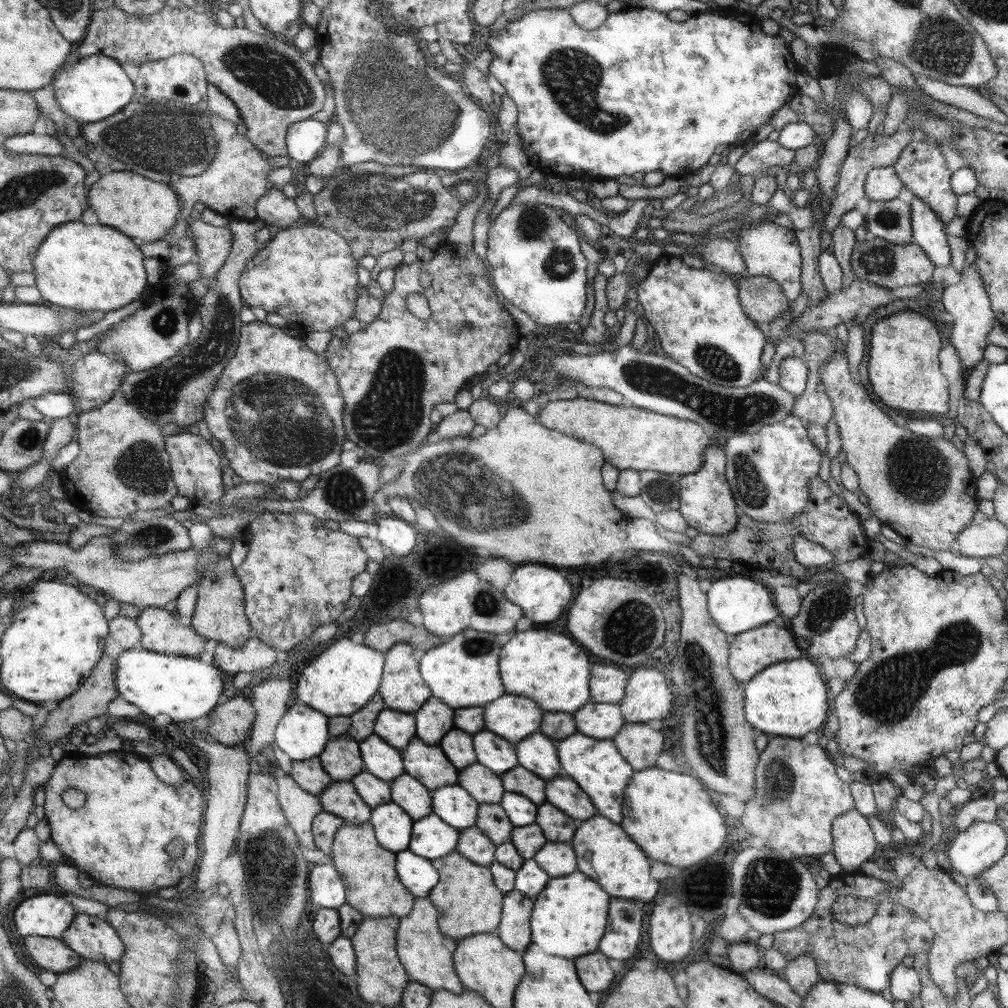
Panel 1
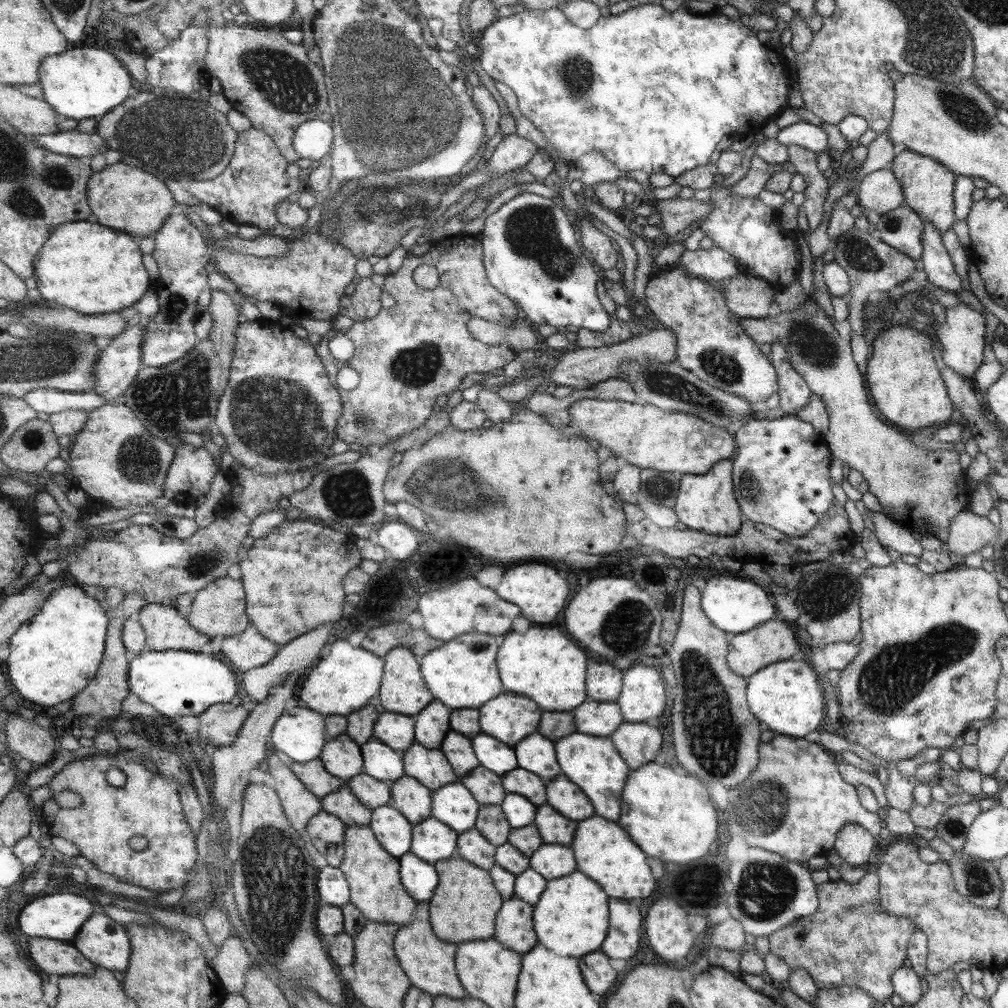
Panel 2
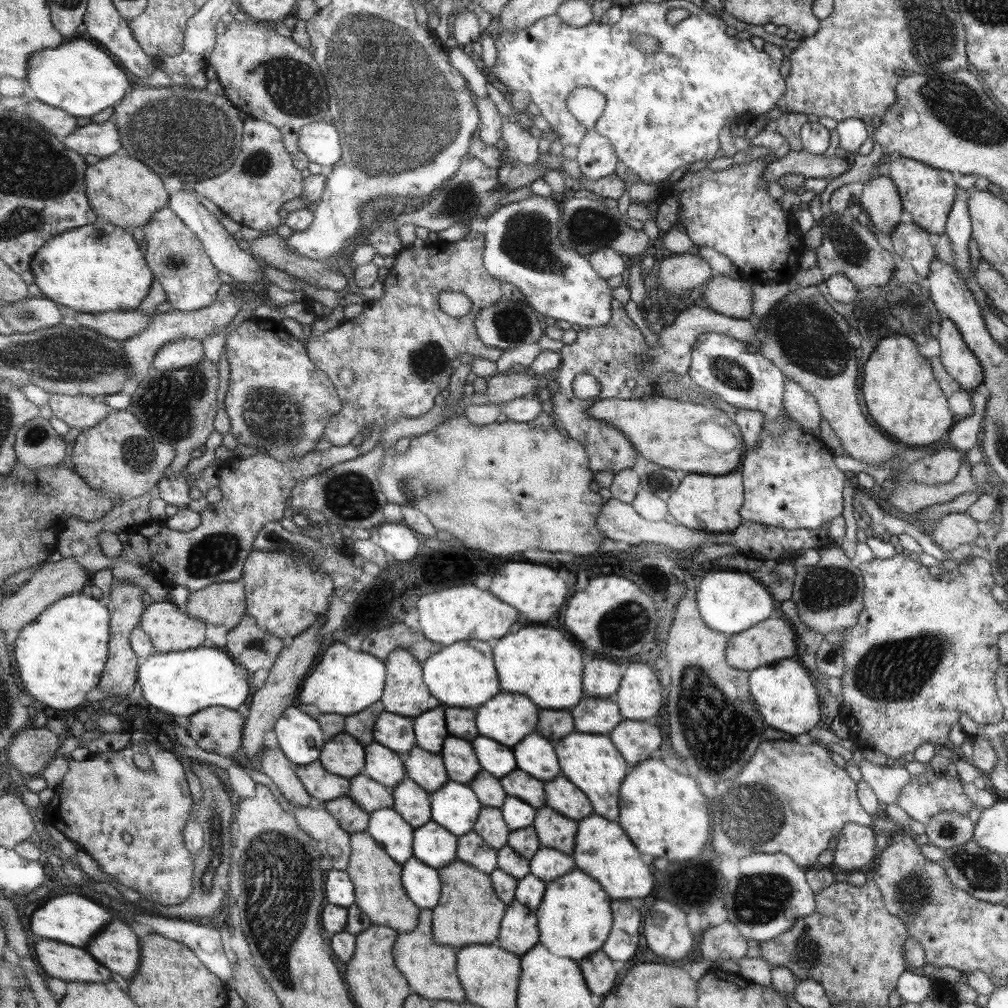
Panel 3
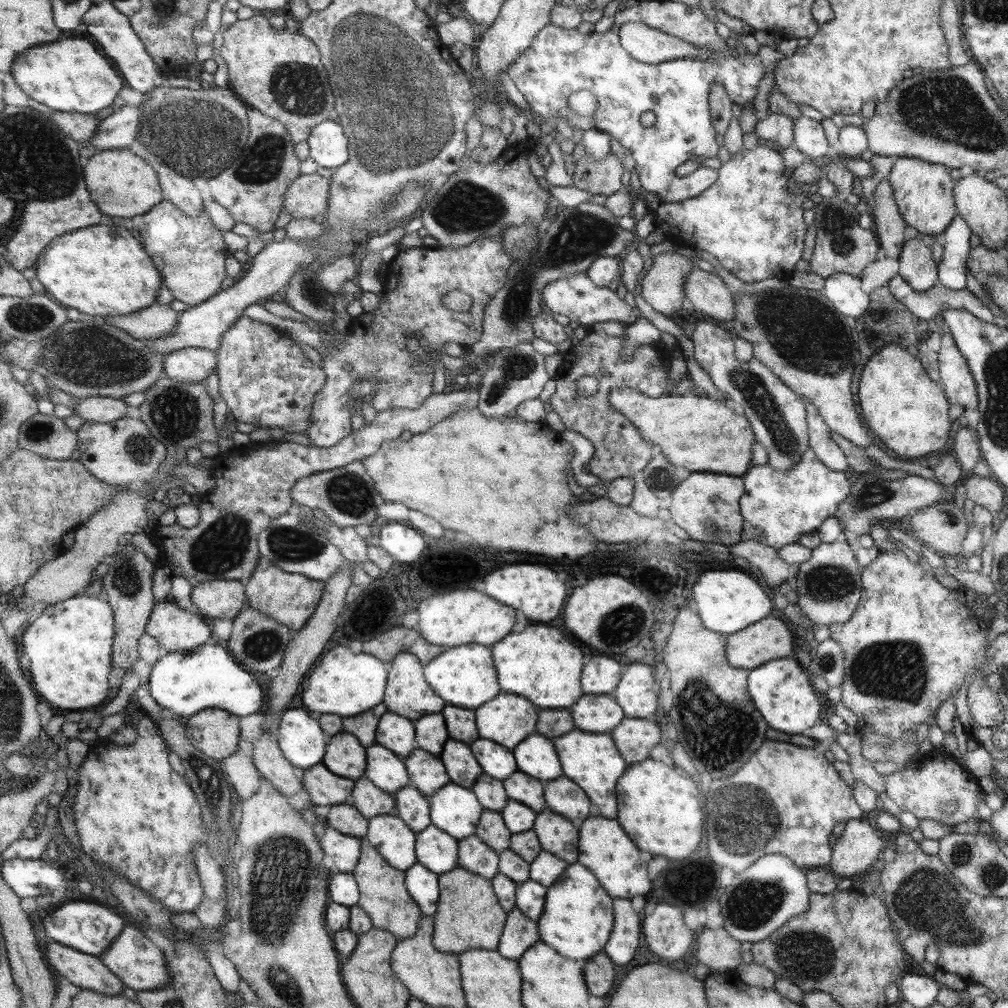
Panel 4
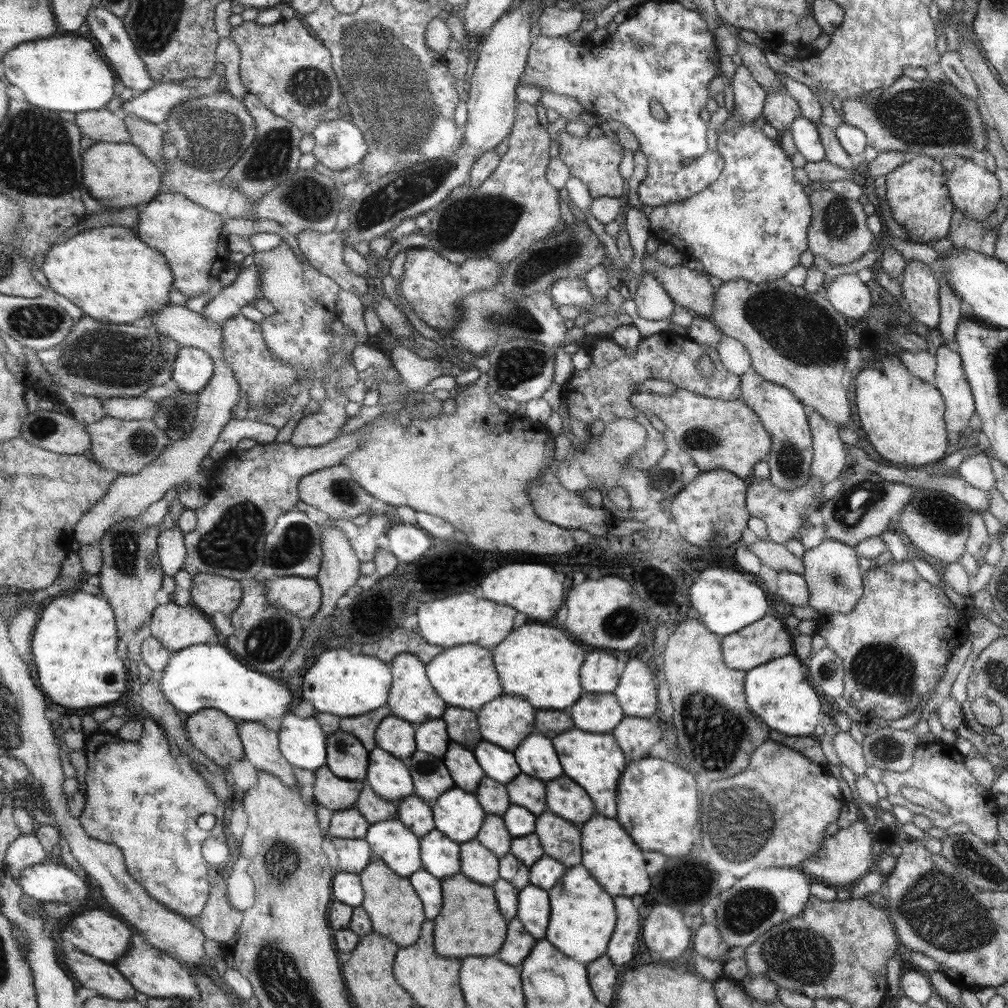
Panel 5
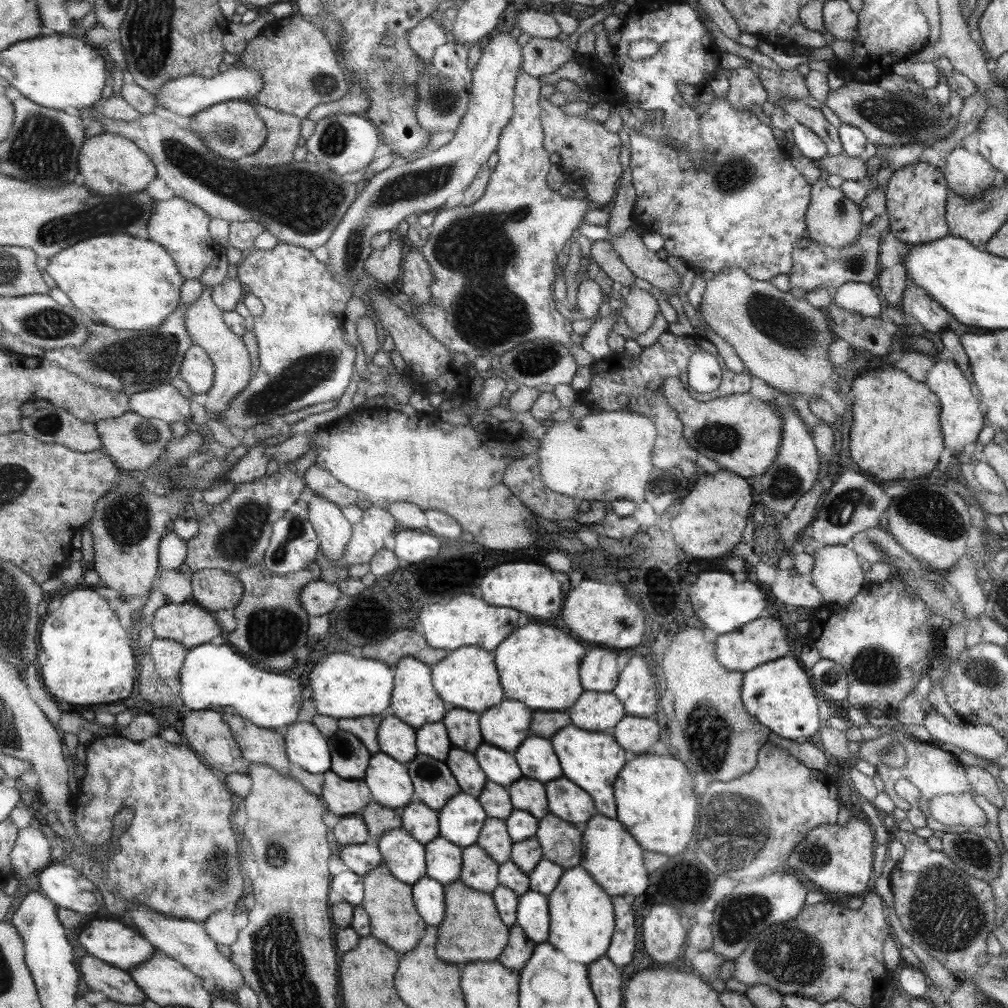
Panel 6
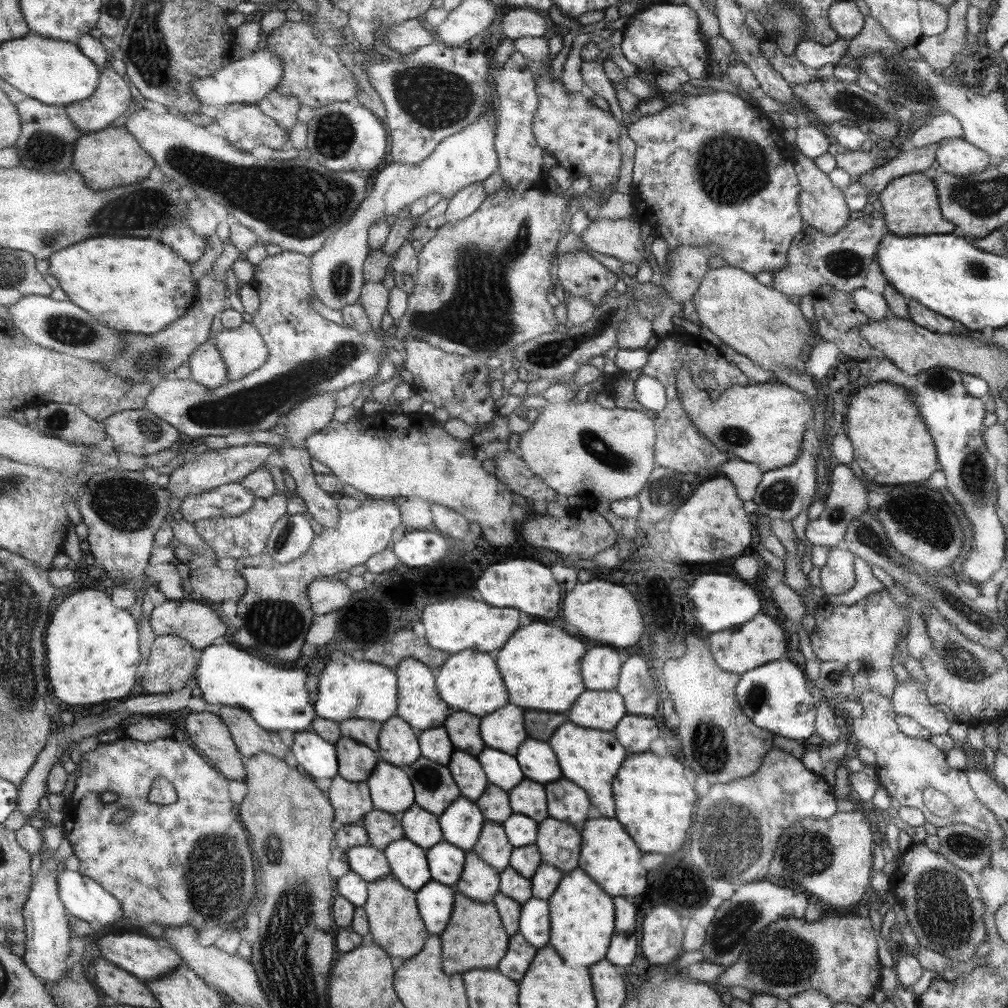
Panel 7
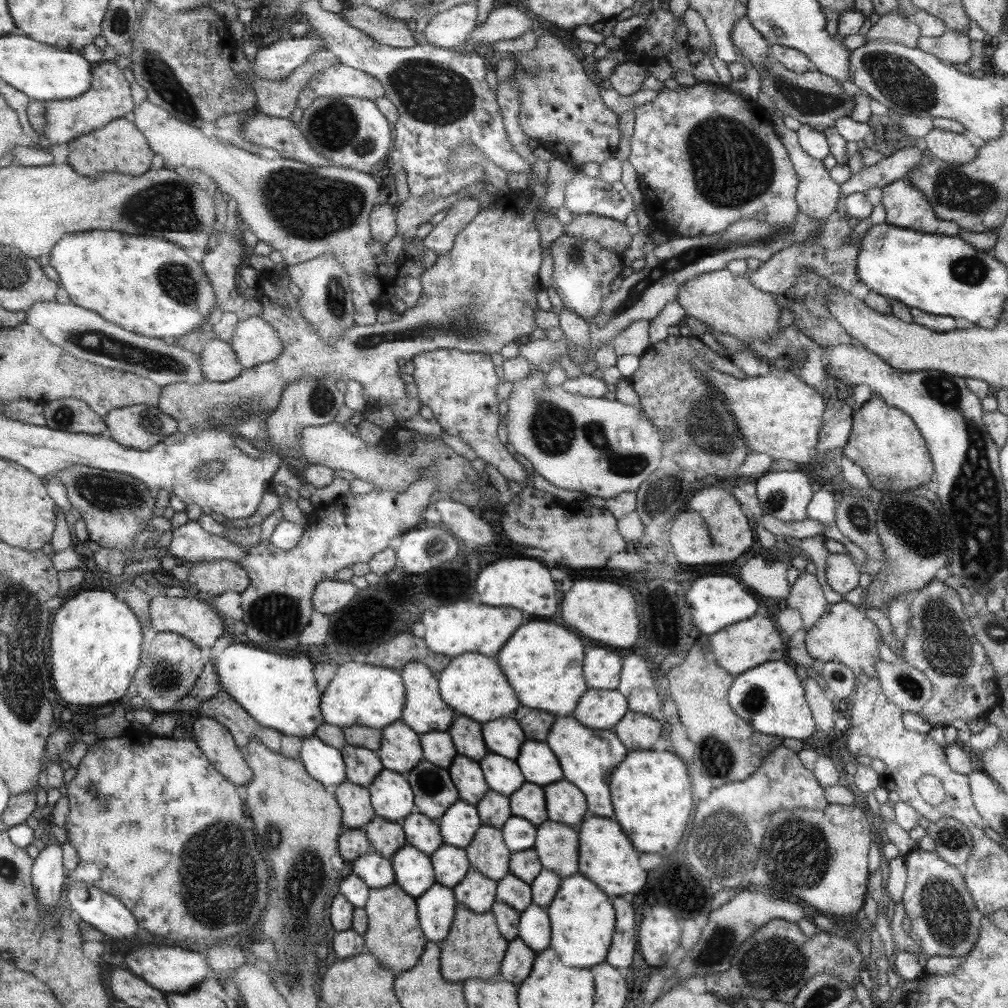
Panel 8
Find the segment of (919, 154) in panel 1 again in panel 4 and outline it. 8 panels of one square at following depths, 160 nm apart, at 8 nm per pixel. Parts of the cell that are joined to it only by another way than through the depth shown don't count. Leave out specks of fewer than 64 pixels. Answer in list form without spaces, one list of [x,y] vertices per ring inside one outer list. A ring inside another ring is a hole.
[[[896,157],[887,180],[897,212],[909,232],[937,237],[937,232],[944,232],[953,221],[956,208],[953,206],[954,192],[951,192],[954,190],[953,182],[943,165],[923,162],[918,158]]]

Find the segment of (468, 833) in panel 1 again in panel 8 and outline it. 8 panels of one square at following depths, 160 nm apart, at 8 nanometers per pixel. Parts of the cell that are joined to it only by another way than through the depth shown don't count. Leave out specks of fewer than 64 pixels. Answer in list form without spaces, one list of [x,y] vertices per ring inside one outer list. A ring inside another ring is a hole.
[[[470,867],[466,876],[452,890],[457,905],[466,906],[475,914],[489,911],[497,900],[497,882],[487,878],[475,867]]]

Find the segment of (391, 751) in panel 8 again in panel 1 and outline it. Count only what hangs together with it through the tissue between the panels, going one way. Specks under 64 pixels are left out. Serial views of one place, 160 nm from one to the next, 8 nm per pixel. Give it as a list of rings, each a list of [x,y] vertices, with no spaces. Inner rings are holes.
[[[384,709],[376,722],[375,732],[390,746],[407,749],[417,737],[418,722],[413,713]]]

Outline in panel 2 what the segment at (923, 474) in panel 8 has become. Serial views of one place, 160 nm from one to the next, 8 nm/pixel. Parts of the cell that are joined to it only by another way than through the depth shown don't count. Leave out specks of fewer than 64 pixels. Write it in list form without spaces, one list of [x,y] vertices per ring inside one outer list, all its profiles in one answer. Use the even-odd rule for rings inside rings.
[[[893,326],[881,332],[871,346],[871,358],[863,367],[871,398],[885,421],[911,432],[934,422],[949,420],[953,408],[947,398],[948,392],[945,392],[945,382],[939,376],[940,370],[935,366],[936,360],[931,356],[933,344],[927,334],[908,326]]]

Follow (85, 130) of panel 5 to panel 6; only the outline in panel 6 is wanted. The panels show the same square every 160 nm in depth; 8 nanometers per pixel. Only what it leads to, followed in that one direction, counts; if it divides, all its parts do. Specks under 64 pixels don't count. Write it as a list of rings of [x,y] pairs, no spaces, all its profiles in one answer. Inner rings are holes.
[[[162,114],[142,115],[139,120],[131,122],[109,118],[105,115],[99,115],[96,120],[99,120],[105,132],[130,138],[137,146],[140,146],[158,168],[158,178],[162,179],[177,197],[182,197],[199,206],[212,219],[219,218],[231,223],[251,220],[259,222],[285,244],[307,247],[309,250],[326,245],[359,196],[359,190],[355,184],[341,180],[341,175],[319,162],[313,164],[303,160],[267,168],[248,162],[246,158],[240,160],[223,158],[209,150],[190,128],[177,126],[173,120],[167,120]]]

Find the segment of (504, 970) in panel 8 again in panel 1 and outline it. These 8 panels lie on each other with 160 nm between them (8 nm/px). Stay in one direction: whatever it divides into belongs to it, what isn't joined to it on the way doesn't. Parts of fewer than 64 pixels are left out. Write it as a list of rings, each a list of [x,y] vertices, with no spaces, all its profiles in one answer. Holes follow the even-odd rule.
[[[510,890],[503,897],[501,923],[495,934],[511,950],[525,950],[530,942],[530,914],[534,900],[527,898],[518,890]]]

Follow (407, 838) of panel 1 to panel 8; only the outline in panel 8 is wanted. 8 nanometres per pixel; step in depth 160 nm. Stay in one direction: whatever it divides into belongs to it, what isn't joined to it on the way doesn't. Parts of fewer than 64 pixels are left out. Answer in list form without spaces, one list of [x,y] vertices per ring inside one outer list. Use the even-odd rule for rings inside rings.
[[[405,845],[392,858],[396,882],[413,898],[421,898],[437,883],[434,862],[431,855],[425,854],[416,846]]]

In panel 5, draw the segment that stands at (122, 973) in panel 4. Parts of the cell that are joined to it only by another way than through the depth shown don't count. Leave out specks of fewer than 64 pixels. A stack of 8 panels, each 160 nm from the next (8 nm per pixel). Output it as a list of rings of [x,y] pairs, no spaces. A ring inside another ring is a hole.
[[[137,932],[131,937],[129,952],[123,955],[116,967],[139,992],[149,998],[187,997],[198,999],[200,997],[200,990],[192,969],[178,962],[166,951],[153,946]]]

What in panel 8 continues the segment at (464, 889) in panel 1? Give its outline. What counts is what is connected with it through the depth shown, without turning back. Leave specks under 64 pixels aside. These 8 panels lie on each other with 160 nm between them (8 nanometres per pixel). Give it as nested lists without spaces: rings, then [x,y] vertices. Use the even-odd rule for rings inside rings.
[[[457,905],[454,920],[442,947],[442,973],[447,982],[464,981],[466,978],[488,979],[497,976],[505,957],[507,941],[498,931],[494,914],[489,910],[475,914],[466,906]]]

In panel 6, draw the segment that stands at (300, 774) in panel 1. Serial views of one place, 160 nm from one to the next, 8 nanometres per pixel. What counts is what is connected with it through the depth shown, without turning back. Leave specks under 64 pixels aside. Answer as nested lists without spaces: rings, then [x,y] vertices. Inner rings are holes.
[[[333,769],[324,774],[322,797],[335,816],[361,815],[374,800],[370,786],[364,779],[341,778]]]

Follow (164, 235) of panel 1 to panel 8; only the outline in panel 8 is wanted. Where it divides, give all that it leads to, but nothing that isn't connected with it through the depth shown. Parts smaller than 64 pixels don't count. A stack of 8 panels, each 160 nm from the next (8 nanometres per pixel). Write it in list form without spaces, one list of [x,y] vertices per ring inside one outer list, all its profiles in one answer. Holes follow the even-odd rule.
[[[118,117],[105,128],[80,136],[69,142],[68,162],[83,176],[99,176],[104,172],[122,172],[143,176],[153,168],[155,151],[147,137],[138,129],[131,117]]]

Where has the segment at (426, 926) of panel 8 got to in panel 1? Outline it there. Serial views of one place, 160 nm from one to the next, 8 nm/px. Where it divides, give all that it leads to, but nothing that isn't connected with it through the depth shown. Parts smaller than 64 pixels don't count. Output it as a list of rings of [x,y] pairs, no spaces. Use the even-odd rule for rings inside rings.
[[[410,848],[398,853],[396,869],[402,883],[416,898],[429,897],[440,881],[440,872],[433,861],[415,854]]]

